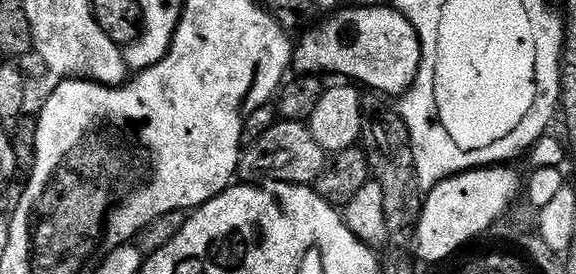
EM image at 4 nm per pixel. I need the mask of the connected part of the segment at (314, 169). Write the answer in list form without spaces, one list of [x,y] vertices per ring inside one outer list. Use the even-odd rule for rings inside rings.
[[[283,120],[276,122],[258,141],[250,145],[242,153],[239,161],[238,175],[247,182],[259,182],[264,176],[267,180],[280,180],[283,186],[311,186],[315,179],[322,174],[325,167],[325,153],[313,138],[310,127],[306,123],[296,122],[294,120]]]

